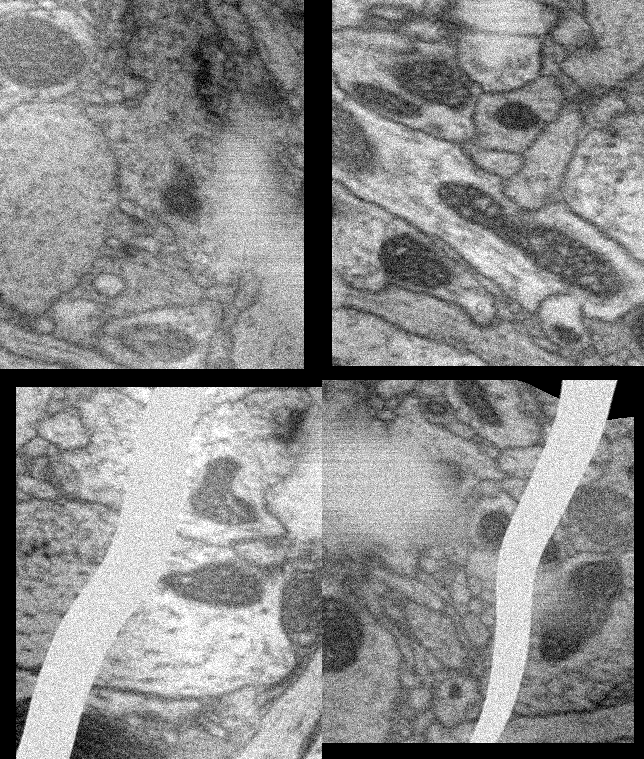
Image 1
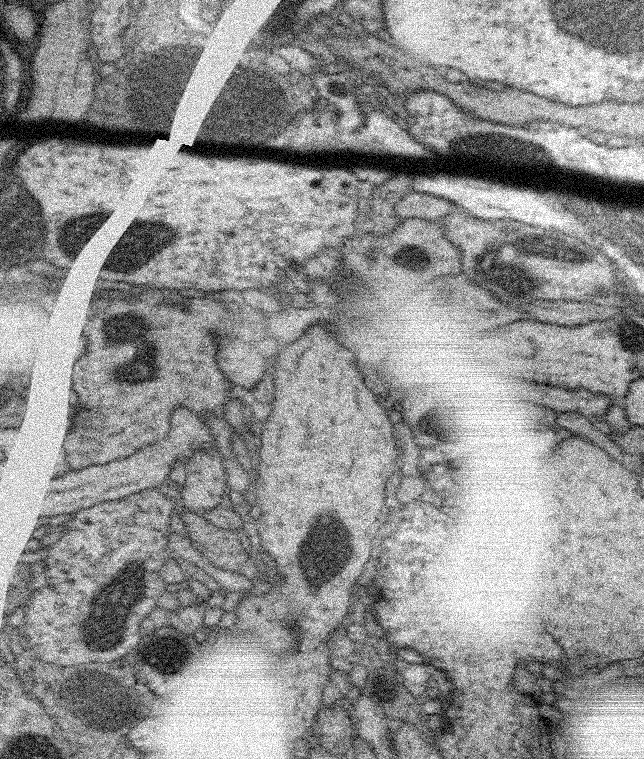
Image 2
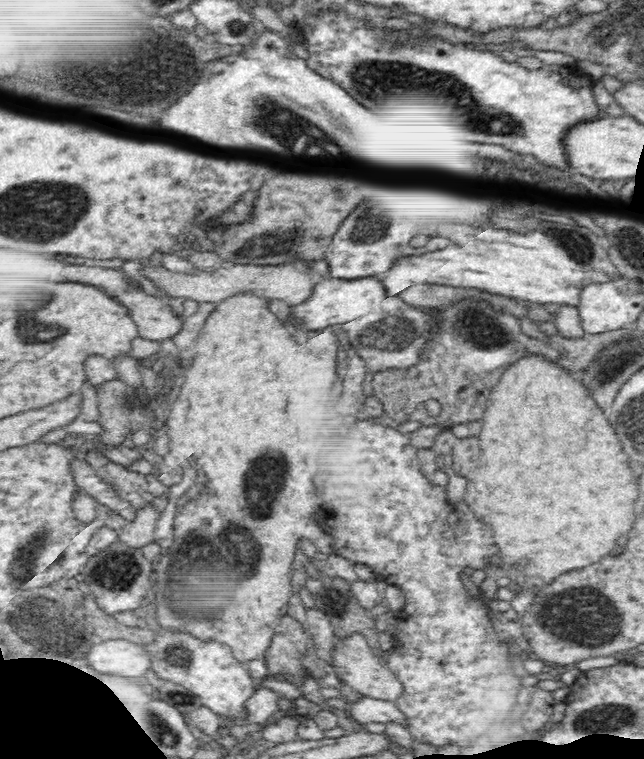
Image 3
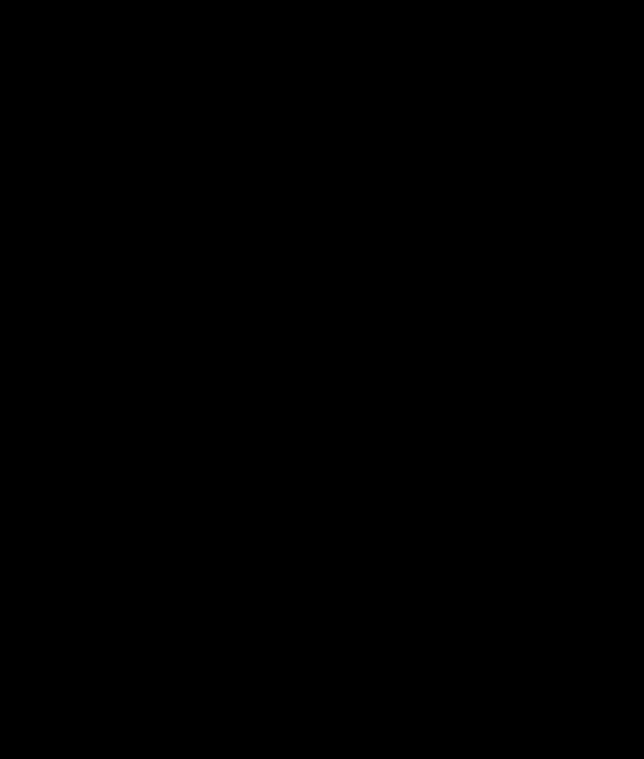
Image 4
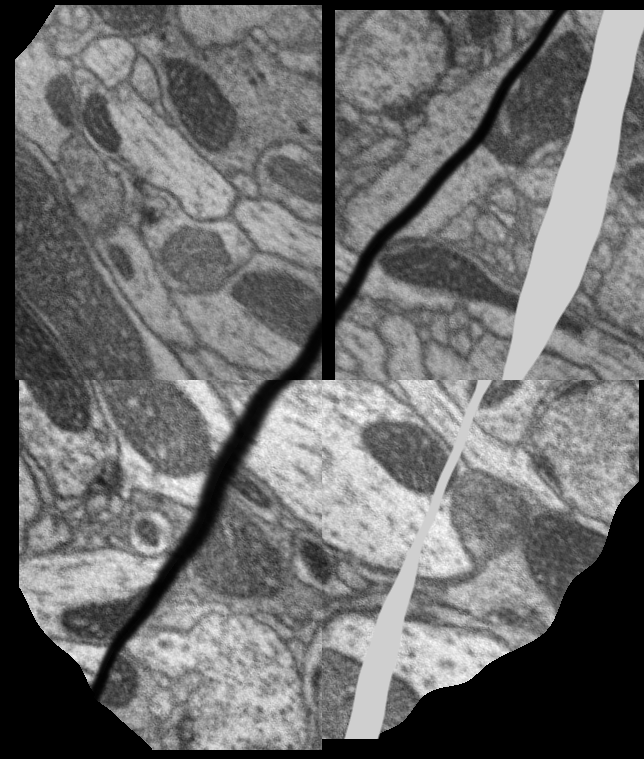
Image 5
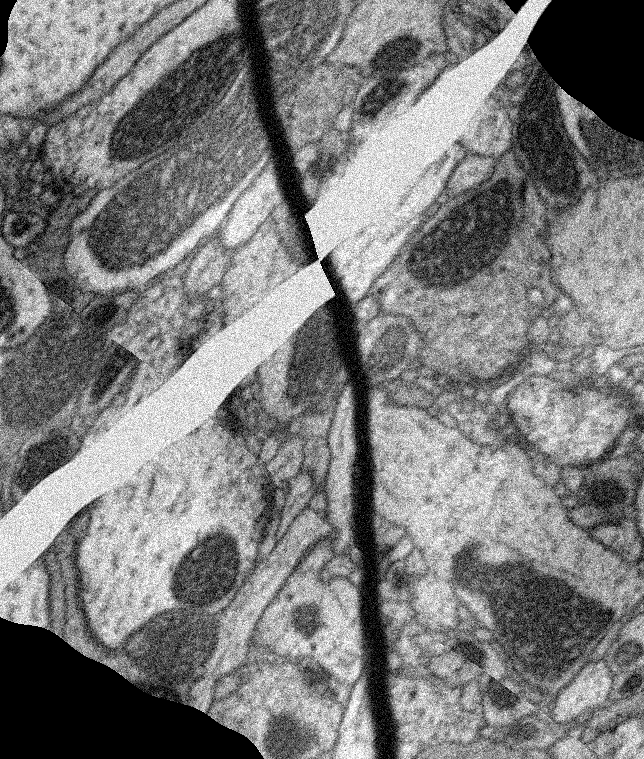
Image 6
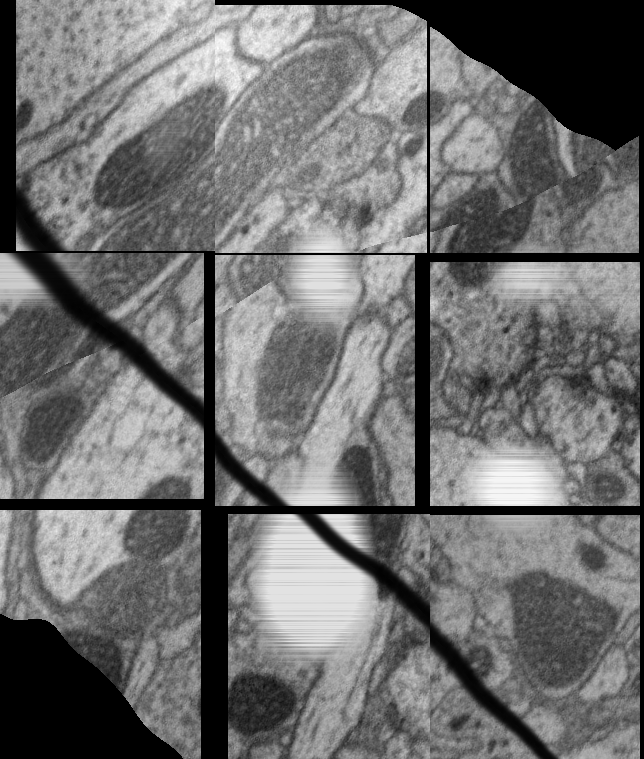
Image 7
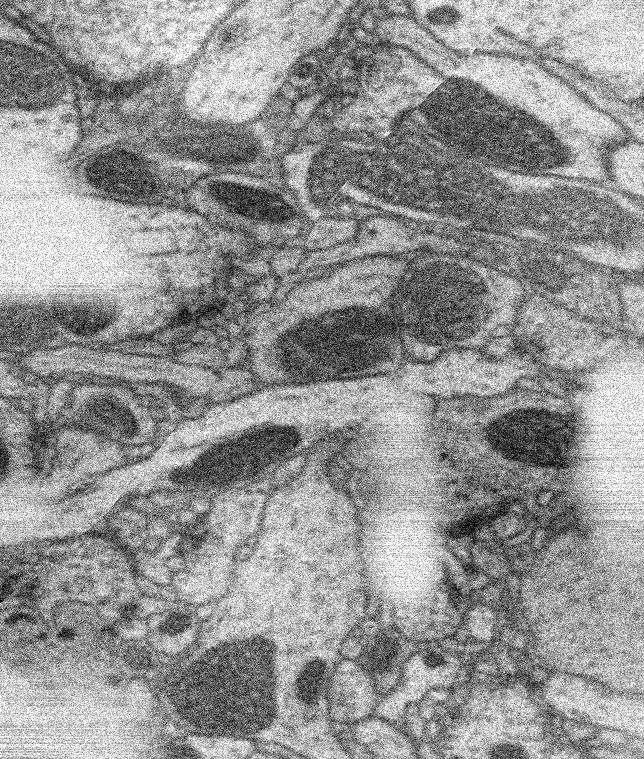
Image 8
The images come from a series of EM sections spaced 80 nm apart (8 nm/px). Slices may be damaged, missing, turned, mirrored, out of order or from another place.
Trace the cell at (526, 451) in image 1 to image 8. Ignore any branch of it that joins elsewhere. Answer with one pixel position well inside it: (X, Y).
(222, 751)

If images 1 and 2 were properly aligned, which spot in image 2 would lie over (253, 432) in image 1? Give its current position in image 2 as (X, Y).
(117, 413)

